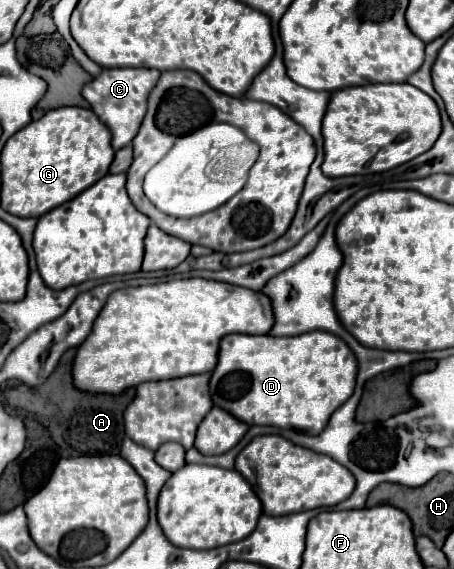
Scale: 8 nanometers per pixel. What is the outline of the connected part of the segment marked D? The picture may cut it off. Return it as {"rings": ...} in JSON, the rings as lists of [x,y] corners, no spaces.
{"rings":[[[315,330],[301,336],[227,334],[221,338],[219,362],[211,376],[211,396],[217,406],[245,424],[295,428],[321,434],[331,414],[353,396],[357,358],[341,338]]]}

